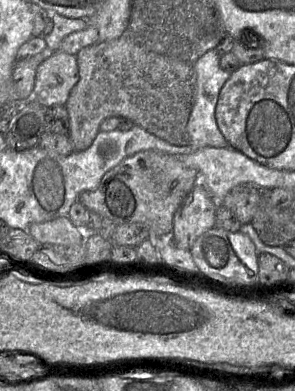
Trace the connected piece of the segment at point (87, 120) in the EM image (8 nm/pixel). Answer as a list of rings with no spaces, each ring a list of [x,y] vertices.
[[[128,28],[117,39],[82,48],[76,58],[79,80],[65,103],[74,151],[89,148],[100,132],[100,124],[110,117],[129,119],[174,145],[189,143],[187,122],[196,95],[192,64],[148,50],[132,39]]]

